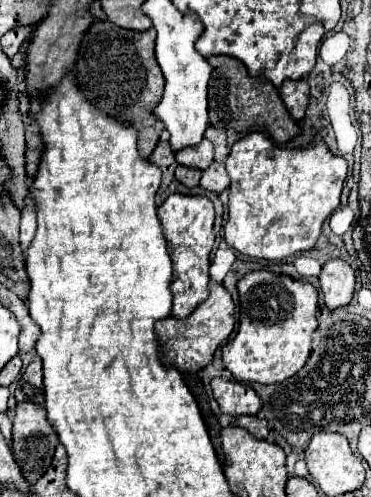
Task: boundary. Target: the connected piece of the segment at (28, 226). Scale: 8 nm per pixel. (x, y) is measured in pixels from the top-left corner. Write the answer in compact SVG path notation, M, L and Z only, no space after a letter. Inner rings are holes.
M26 198L26 210L22 212L22 224L20 224L20 244L22 244L22 260L26 260L26 250L32 242L32 236L36 232L36 206L34 200Z

